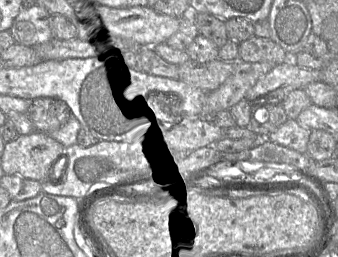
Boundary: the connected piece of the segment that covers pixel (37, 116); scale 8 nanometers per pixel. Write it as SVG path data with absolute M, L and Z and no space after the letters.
M50 97L29 101L27 114L34 130L45 134L58 130L74 116L64 101Z

